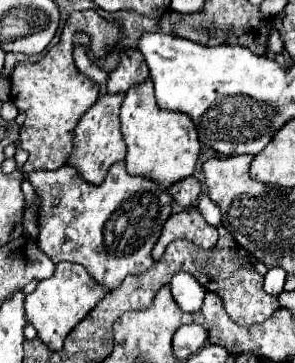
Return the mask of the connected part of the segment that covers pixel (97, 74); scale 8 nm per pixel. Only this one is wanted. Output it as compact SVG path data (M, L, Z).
M90 66L90 68L86 70L86 74L88 74L94 82L100 84L100 96L104 96L104 94L106 94L106 80L108 80L108 74L106 74L104 70L96 68L96 66Z

